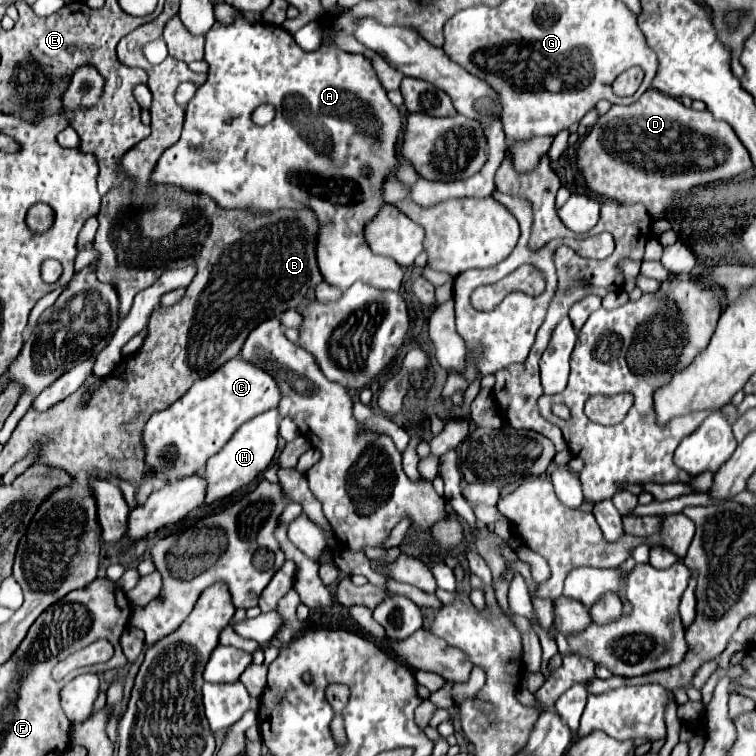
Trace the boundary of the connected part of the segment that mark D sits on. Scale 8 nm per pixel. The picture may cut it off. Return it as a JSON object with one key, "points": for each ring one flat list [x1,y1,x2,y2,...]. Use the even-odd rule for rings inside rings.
{"points":[[648,88,634,104,612,106,604,116,600,116,578,150,578,166,592,192,616,198,622,204,640,202,652,216,658,216,672,206,670,194,678,190,690,190,714,180,738,176,752,168,752,160,728,122,714,120,708,110,696,112,692,108,686,108,680,100]]}

